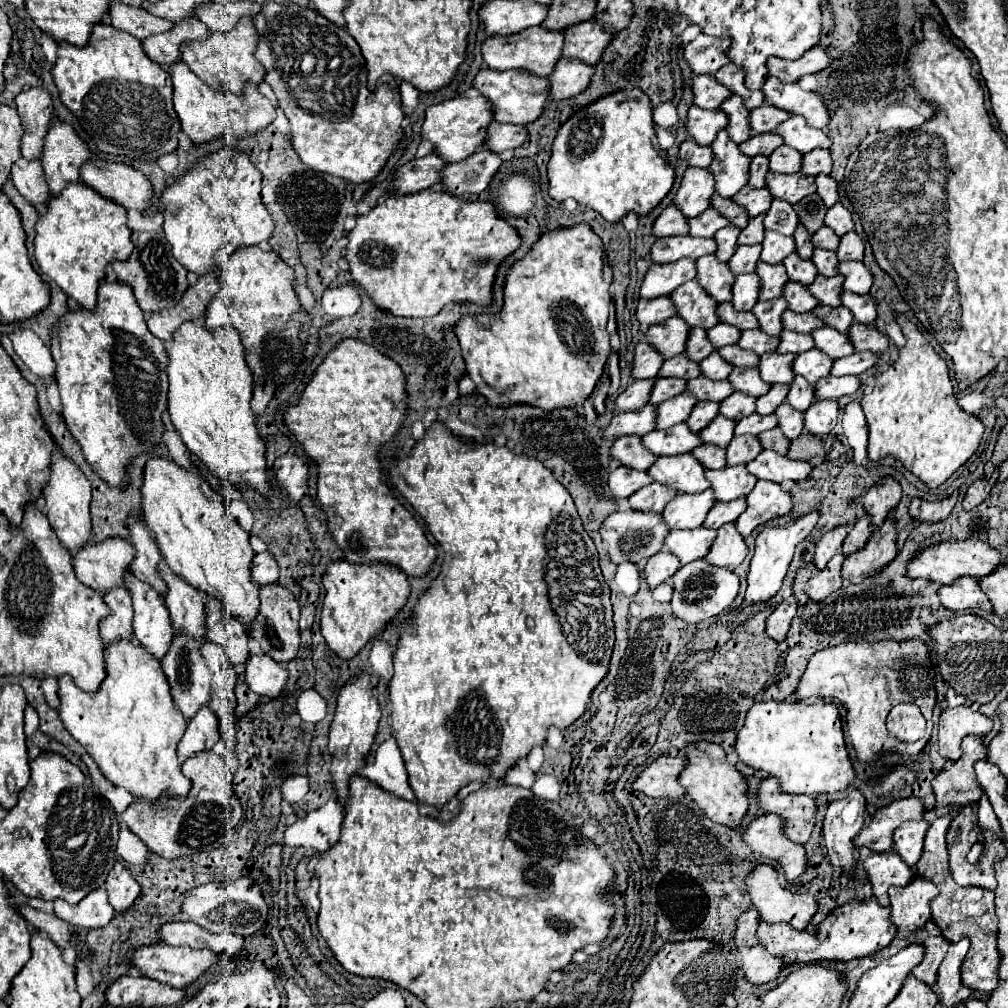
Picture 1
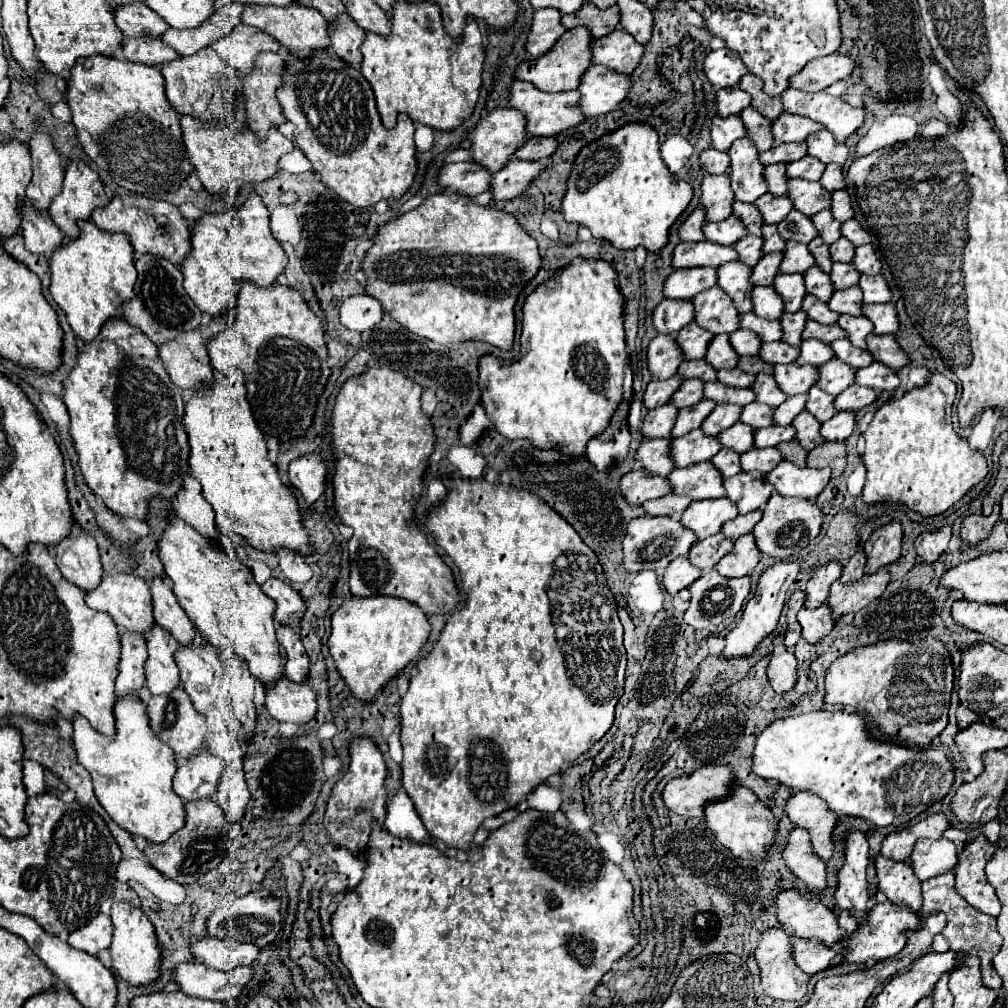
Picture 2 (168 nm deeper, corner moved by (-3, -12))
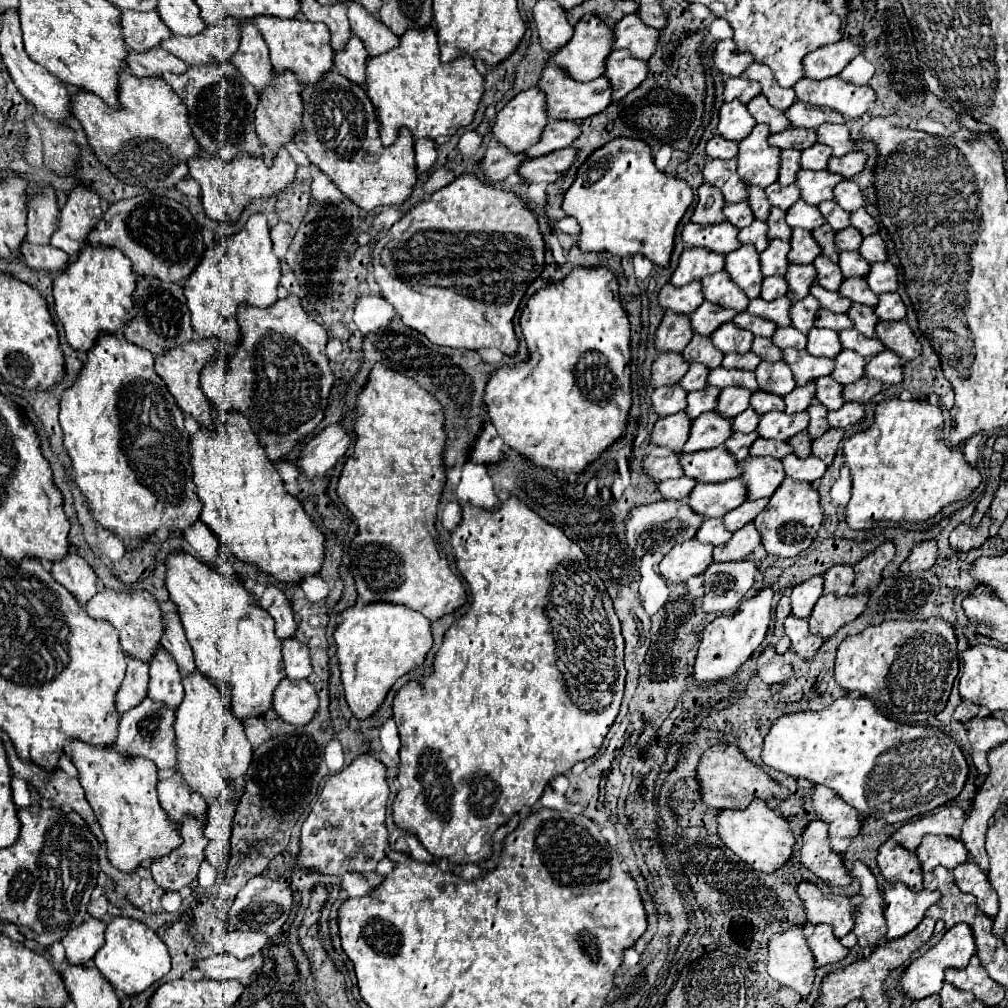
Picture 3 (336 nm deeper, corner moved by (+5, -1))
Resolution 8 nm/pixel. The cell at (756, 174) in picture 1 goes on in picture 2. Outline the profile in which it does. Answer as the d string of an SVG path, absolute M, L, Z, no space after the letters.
M770 164L766 166L766 182L770 188L770 194L774 196L786 196L788 194L788 176L786 176L786 164Z

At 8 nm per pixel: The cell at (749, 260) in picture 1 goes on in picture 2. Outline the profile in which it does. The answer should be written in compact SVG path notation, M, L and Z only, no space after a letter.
M770 252L766 254L752 272L752 282L756 286L772 286L776 274L780 272L780 260L782 260L782 252Z

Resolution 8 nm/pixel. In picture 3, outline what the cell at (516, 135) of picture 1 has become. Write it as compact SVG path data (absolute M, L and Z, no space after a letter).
M550 119L548 125L544 127L542 135L540 135L540 141L530 145L526 153L538 157L538 155L544 155L544 153L550 153L556 149L564 149L576 139L576 135L580 135L580 123L578 121Z

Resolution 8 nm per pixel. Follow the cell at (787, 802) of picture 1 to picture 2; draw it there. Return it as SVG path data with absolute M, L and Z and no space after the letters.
M796 792L786 802L790 820L810 832L814 854L822 860L830 860L834 852L832 832L838 824L838 816L812 792Z

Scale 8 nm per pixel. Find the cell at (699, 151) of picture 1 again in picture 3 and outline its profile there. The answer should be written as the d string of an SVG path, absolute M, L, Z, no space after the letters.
M712 137L706 143L706 157L708 159L734 159L736 157L736 143L726 141L724 137Z

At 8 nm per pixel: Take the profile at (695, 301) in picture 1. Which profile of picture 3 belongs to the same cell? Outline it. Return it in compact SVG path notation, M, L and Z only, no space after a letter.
M722 271L702 279L702 293L706 301L722 309L734 309L736 313L746 311L750 301L748 297L744 297L744 293L740 293L740 289L736 289L736 285L732 285L732 279Z

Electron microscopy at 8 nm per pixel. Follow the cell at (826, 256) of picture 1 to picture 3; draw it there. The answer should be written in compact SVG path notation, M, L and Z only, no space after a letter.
M842 251L838 265L842 273L868 273L868 263L858 251Z

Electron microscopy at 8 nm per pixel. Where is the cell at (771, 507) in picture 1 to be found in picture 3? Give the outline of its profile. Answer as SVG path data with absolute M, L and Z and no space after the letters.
M784 477L776 493L770 497L766 509L754 519L754 525L762 535L762 547L778 557L794 557L804 553L816 539L820 523L822 509L818 503L818 491L810 483L792 481L790 477Z

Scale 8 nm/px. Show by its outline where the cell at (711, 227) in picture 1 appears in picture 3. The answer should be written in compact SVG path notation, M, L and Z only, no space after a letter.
M740 201L736 205L724 205L722 209L724 217L728 223L732 223L736 229L742 229L742 227L748 227L754 217L752 217L752 211L748 209L748 203L746 201Z

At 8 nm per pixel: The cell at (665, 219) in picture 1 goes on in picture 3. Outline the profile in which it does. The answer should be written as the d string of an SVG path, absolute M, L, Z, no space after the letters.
M700 185L698 189L698 201L692 213L692 223L700 223L700 225L712 225L712 223L720 223L724 221L724 215L720 215L720 209L724 207L724 197L720 195L718 189L714 189L712 185Z

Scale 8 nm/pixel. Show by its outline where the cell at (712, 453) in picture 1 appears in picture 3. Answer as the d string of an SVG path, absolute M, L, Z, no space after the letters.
M754 431L754 433L750 433L750 435L732 433L724 447L728 449L728 453L730 453L734 459L742 461L744 457L748 457L748 447L752 445L752 439L756 439L756 437L758 437L758 433L756 433L756 431Z

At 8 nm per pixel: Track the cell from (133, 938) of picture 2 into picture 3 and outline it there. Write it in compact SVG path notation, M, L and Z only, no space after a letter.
M118 915L110 921L106 929L106 941L96 953L94 963L100 973L112 983L112 987L118 993L126 995L136 995L144 991L170 971L170 955L166 943L148 925L126 915Z

